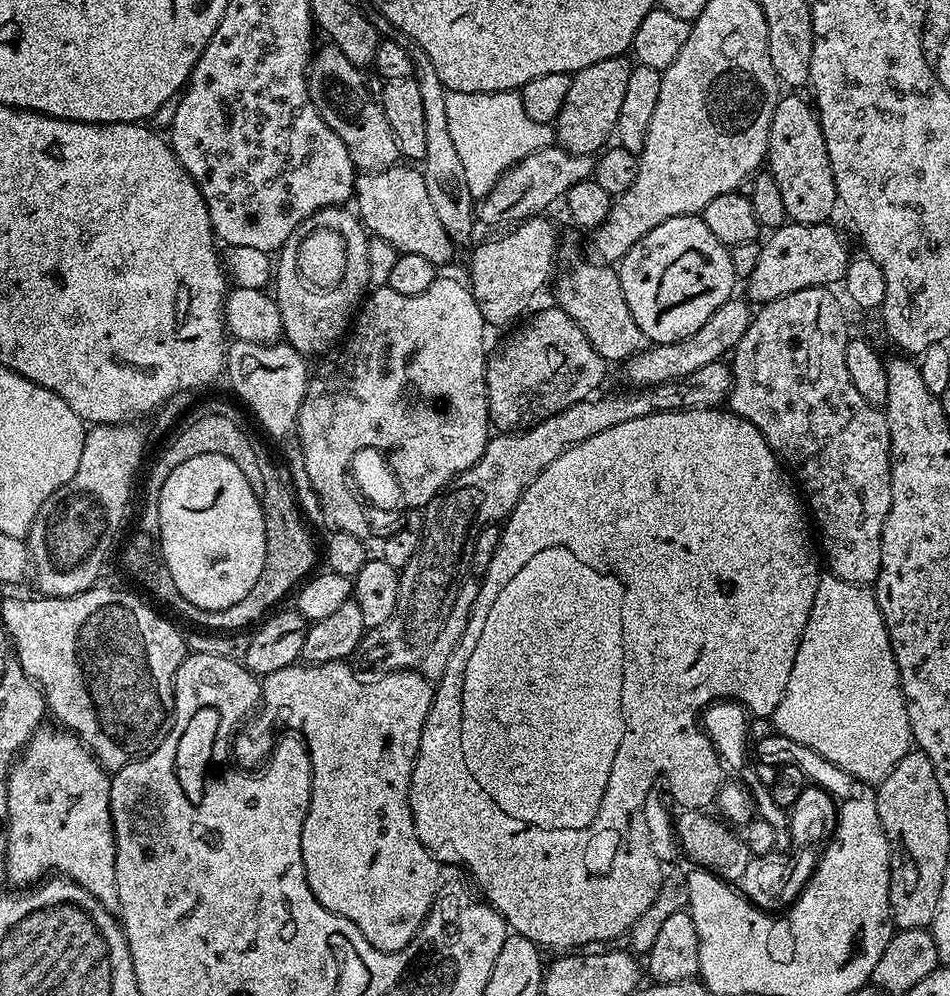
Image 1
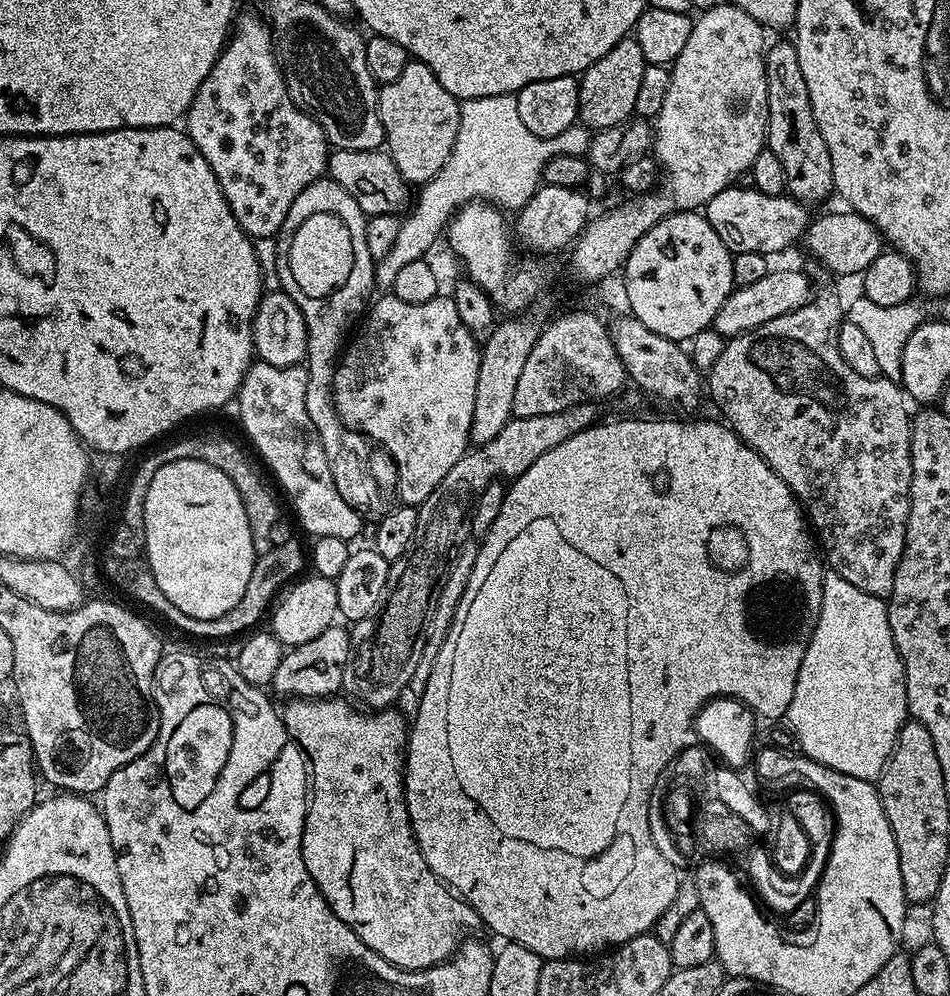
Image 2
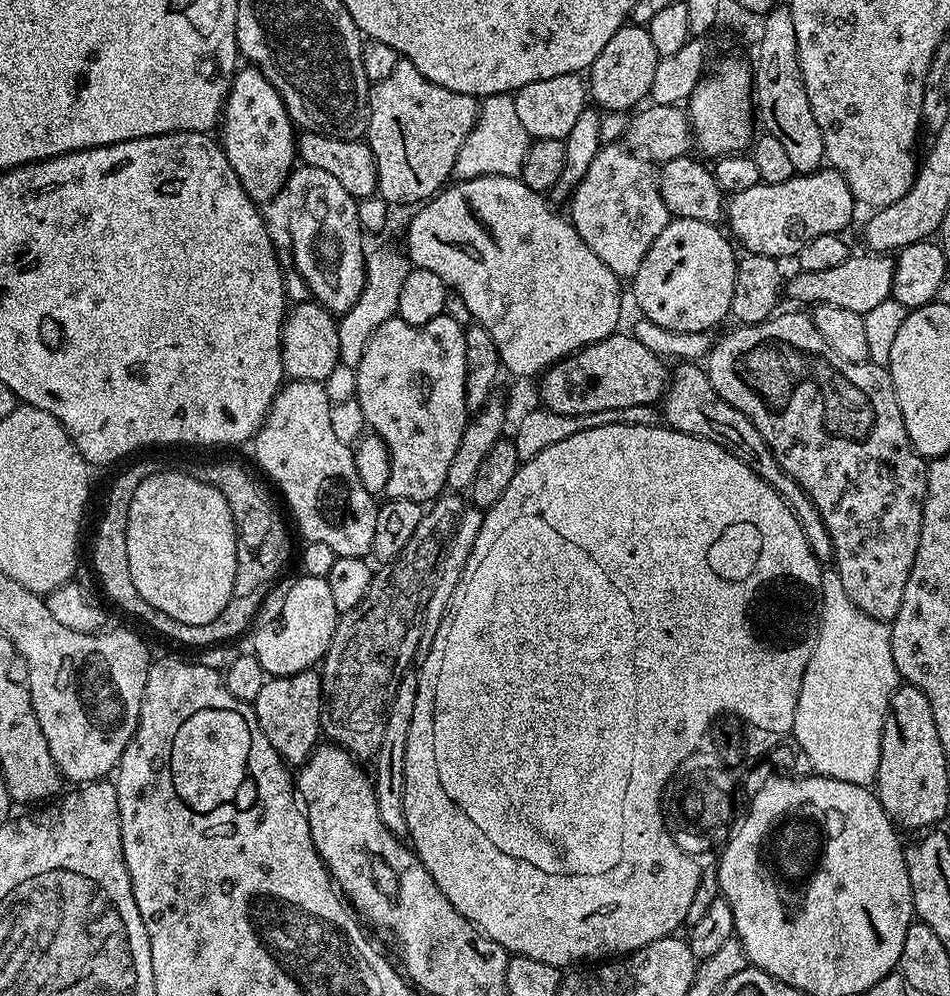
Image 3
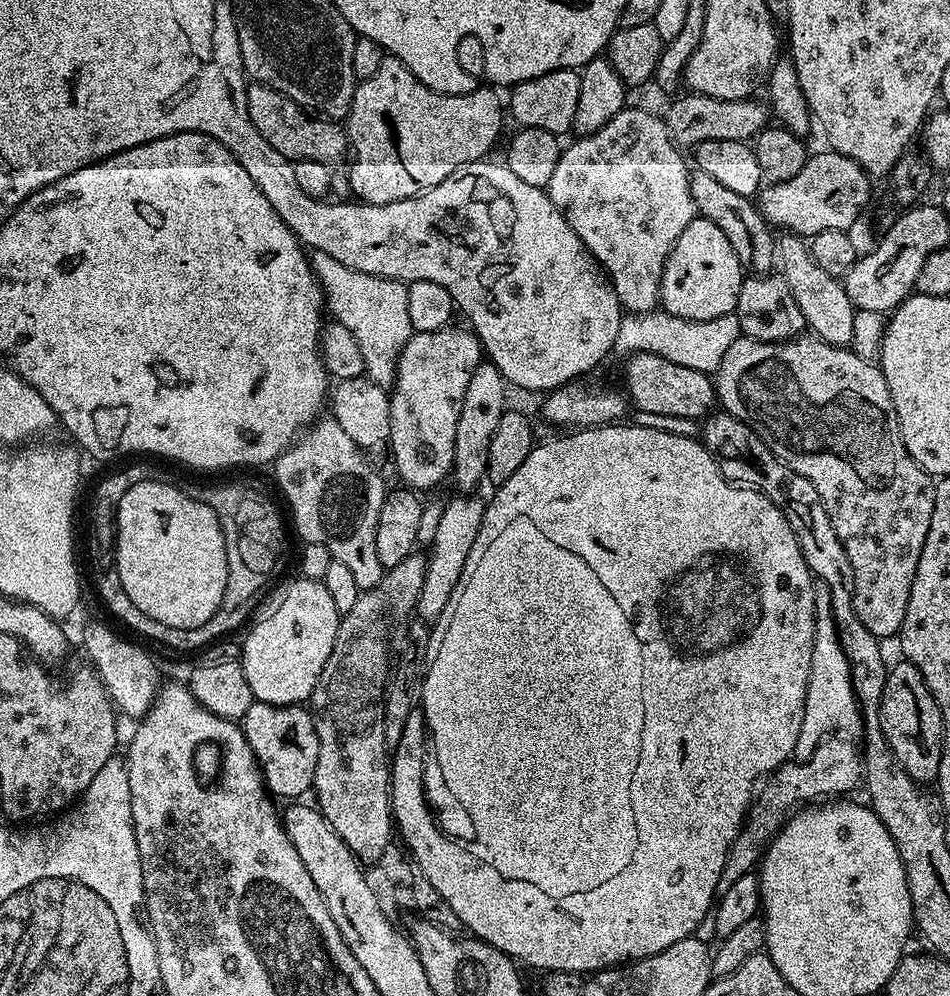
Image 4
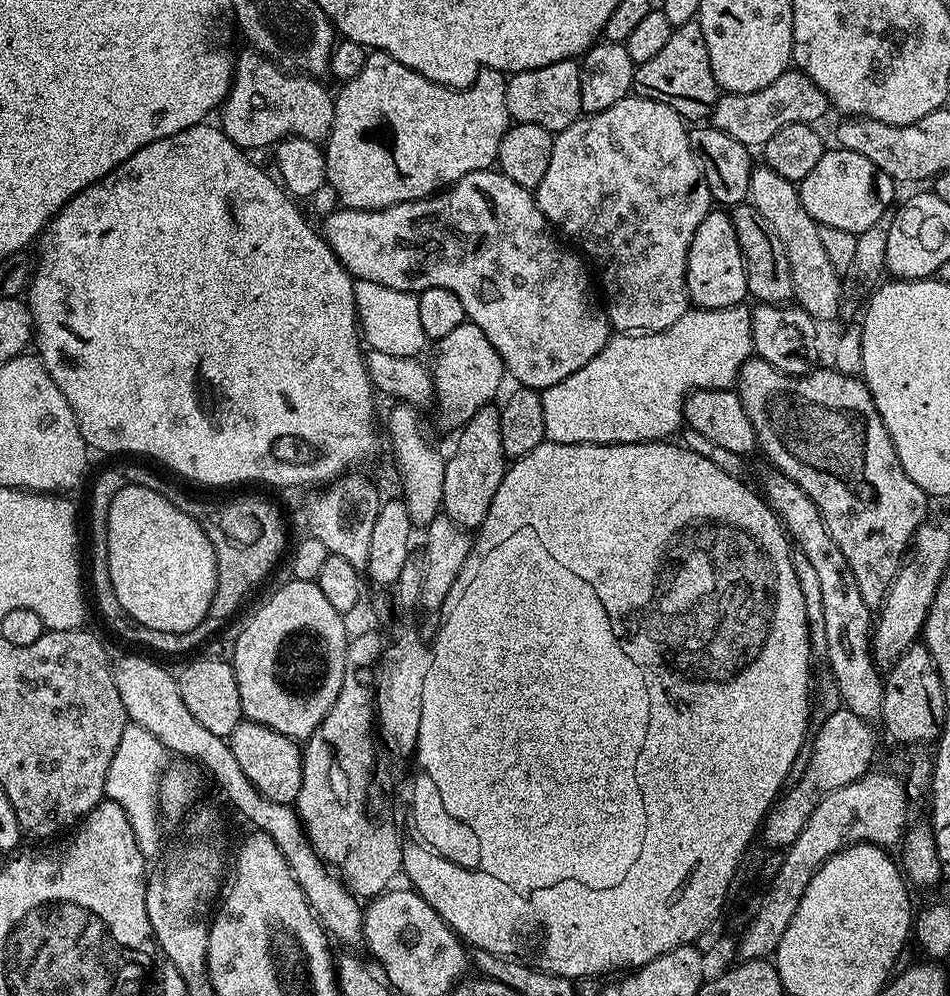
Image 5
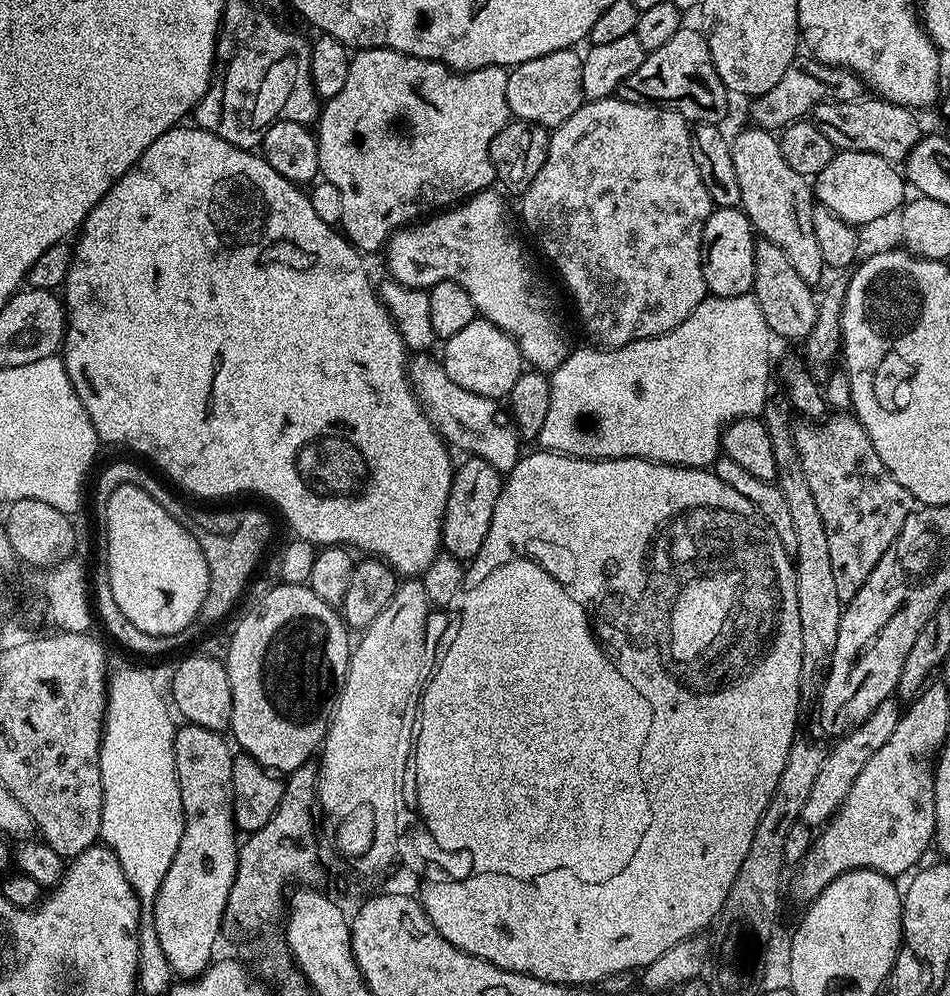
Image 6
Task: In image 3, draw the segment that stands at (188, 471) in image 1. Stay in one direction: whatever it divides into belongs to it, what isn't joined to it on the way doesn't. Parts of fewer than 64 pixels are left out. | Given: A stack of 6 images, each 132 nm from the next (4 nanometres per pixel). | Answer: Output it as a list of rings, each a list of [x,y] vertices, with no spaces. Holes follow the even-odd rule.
[[[155,470],[139,483],[138,490],[134,491],[129,506],[129,521],[126,522],[126,554],[129,555],[131,581],[134,582],[135,589],[150,606],[162,610],[165,614],[170,614],[170,618],[174,618],[178,622],[186,622],[186,626],[206,626],[206,622],[214,622],[214,618],[218,618],[218,614],[222,614],[222,610],[232,601],[234,595],[236,527],[234,526],[234,518],[230,514],[230,506],[226,502],[226,498],[222,498],[222,494],[218,489],[213,484],[199,481],[194,475],[189,474],[187,471],[184,472]]]

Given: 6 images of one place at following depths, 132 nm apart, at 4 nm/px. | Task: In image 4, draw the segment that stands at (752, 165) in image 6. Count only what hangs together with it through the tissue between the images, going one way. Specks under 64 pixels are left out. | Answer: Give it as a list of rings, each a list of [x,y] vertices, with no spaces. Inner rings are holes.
[[[795,234],[781,236],[783,237],[779,237],[778,240],[778,252],[782,257],[782,264],[784,260],[782,277],[798,308],[802,310],[802,316],[811,335],[828,344],[851,345],[857,309],[852,307],[843,283],[837,277],[826,274],[826,270],[822,270],[822,266],[814,262],[809,245],[801,237]]]

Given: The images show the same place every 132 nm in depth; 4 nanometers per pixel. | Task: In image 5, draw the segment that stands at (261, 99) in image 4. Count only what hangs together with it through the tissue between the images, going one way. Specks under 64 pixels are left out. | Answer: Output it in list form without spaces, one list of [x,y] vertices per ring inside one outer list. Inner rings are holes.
[[[247,50],[235,57],[232,89],[222,105],[222,131],[245,150],[275,145],[287,136],[297,136],[317,142],[327,141],[334,122],[333,93],[320,85],[321,81],[304,74],[293,74],[265,60],[259,52]]]

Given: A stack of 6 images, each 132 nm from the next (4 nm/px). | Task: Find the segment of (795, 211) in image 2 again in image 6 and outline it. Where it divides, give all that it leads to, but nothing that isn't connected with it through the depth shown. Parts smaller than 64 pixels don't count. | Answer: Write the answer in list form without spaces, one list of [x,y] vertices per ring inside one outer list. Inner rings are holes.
[[[837,151],[826,170],[814,177],[814,196],[818,203],[834,210],[838,218],[853,226],[872,224],[892,211],[895,213],[905,203],[904,188],[906,181],[893,161],[865,152]]]

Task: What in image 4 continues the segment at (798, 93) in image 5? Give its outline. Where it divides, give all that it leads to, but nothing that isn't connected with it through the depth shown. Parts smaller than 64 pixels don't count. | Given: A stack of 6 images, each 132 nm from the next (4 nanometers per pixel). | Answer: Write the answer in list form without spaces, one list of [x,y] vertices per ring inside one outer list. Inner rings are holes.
[[[692,92],[688,96],[680,96],[668,108],[666,123],[668,133],[678,146],[695,146],[702,142],[710,142],[714,138],[726,138],[727,140],[751,141],[762,131],[769,127],[770,108],[767,103],[759,104],[756,98],[747,100],[723,100],[722,98],[710,98],[700,92]]]

